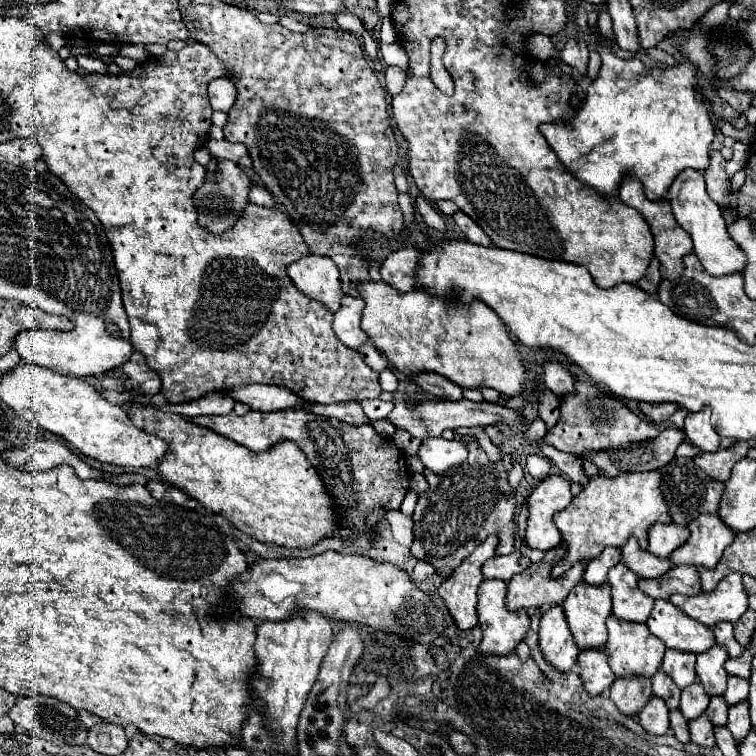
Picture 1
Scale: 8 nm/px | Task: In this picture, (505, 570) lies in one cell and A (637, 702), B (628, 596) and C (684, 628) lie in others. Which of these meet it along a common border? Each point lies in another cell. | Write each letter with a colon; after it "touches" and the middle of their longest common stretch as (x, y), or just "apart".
A: apart
B: apart
C: apart

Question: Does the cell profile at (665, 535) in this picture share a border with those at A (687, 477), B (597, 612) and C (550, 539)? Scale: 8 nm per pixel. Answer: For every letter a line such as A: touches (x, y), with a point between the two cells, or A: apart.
A: touches (679, 524)
B: apart
C: apart

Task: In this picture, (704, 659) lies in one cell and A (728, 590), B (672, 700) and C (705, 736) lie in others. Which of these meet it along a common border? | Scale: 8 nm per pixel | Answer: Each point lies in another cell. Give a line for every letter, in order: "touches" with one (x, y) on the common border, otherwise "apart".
A: apart
B: apart
C: apart

